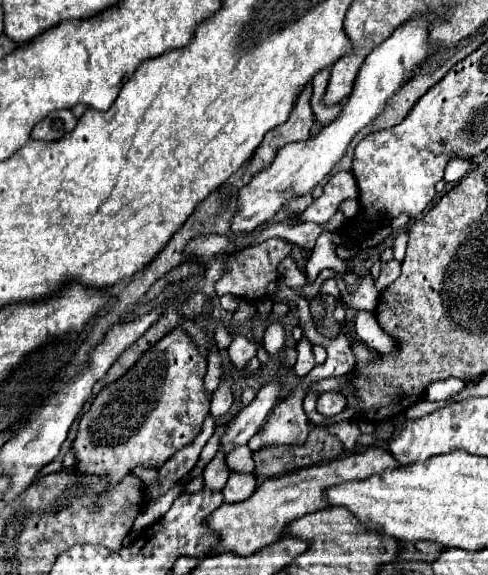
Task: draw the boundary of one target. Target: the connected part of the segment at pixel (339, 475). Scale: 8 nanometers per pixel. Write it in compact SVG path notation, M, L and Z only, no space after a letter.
M371 446L363 452L351 454L347 458L331 460L327 464L317 464L309 468L301 468L295 472L287 472L275 478L267 478L259 484L251 498L237 504L221 504L209 518L209 526L221 534L221 542L213 550L215 554L223 550L233 550L239 556L251 556L259 548L277 542L283 538L283 532L289 522L317 510L329 508L329 500L325 498L325 490L337 486L347 480L365 480L373 474L385 472L385 468L399 468L399 462L383 448Z

